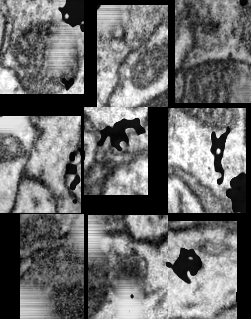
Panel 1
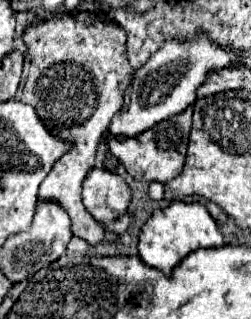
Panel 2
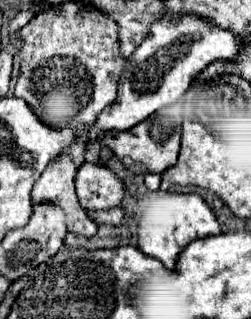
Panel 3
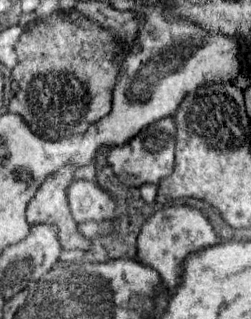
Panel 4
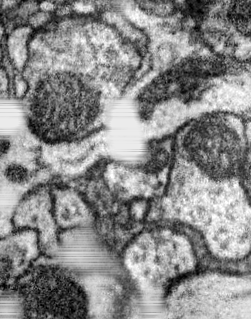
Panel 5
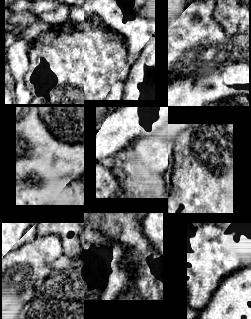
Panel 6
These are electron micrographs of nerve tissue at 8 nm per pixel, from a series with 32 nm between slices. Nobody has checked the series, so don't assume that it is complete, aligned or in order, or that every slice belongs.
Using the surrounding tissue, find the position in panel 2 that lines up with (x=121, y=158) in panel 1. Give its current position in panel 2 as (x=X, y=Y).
(x=156, y=203)

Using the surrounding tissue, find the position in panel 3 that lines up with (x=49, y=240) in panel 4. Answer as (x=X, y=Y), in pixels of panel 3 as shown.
(x=52, y=225)

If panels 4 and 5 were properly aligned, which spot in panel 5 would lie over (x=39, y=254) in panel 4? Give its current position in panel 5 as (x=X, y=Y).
(x=21, y=254)

